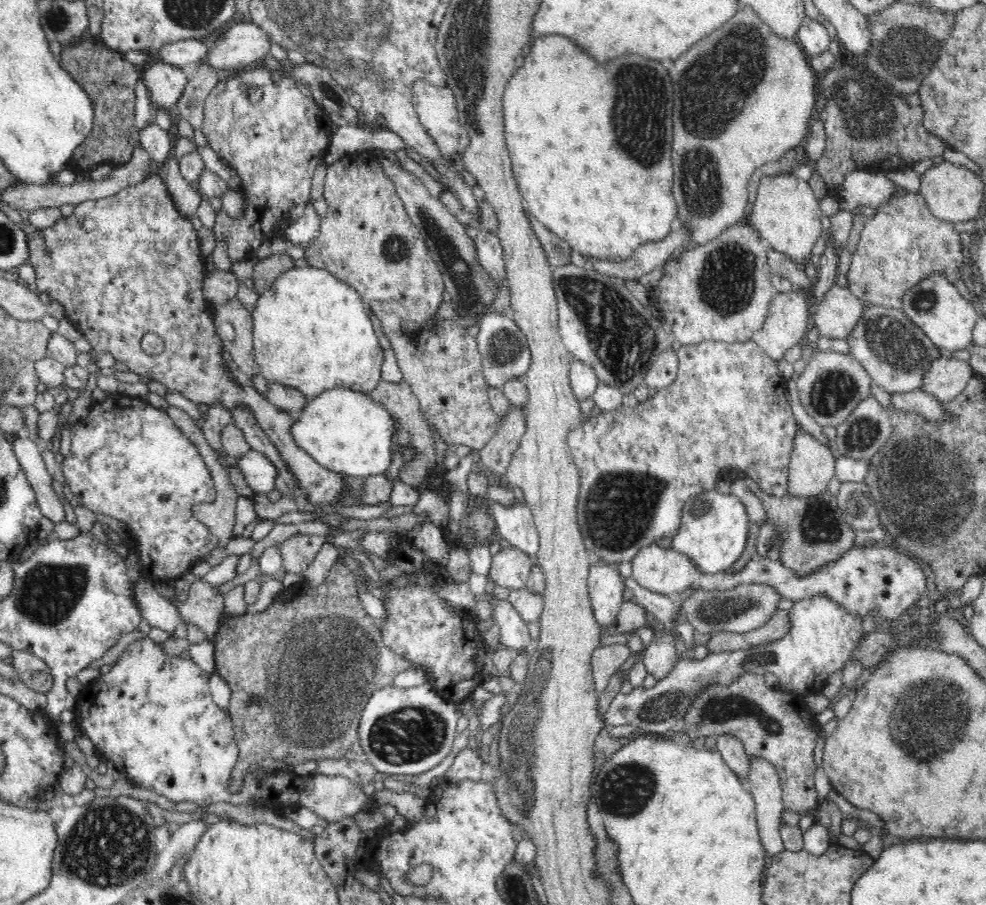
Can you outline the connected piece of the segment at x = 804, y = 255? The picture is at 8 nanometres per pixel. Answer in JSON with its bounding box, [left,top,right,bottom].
[746,170,823,261]

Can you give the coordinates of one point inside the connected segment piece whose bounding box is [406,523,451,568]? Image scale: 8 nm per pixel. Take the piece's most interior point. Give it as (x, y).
(430, 540)

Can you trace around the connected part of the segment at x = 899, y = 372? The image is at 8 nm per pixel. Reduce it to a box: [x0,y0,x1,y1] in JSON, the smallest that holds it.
[845,302,941,394]

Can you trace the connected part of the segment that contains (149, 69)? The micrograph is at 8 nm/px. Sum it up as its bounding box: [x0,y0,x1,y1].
[141,61,189,110]

